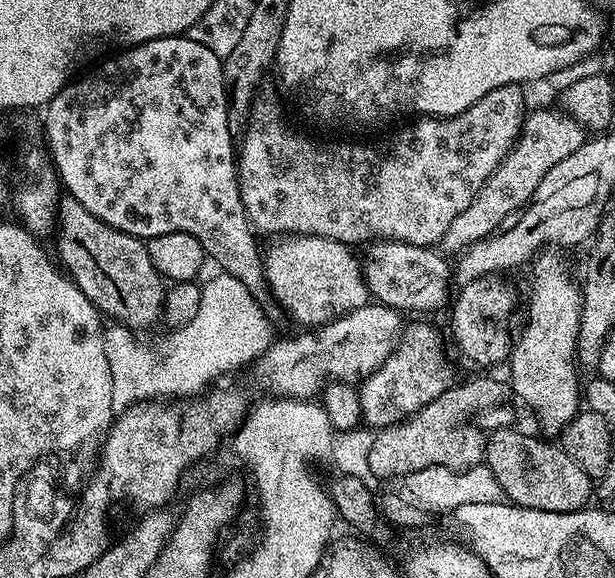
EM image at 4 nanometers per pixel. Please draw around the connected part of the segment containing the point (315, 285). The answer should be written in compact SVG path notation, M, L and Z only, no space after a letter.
M289 236L273 239L272 245L263 249L264 277L271 299L292 316L300 326L319 326L335 320L338 314L352 312L366 303L366 287L361 261L347 244L321 236Z

